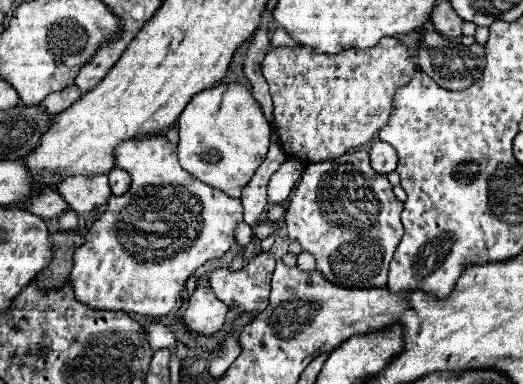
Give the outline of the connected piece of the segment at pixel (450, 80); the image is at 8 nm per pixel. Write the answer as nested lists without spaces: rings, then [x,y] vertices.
[[[432,26],[418,30],[420,32],[420,42],[416,46],[418,50],[418,68],[424,70],[438,86],[446,90],[464,90],[472,84],[474,70],[484,70],[486,66],[486,56],[484,48],[480,44],[464,46],[458,40],[444,38],[440,32],[432,32]]]

